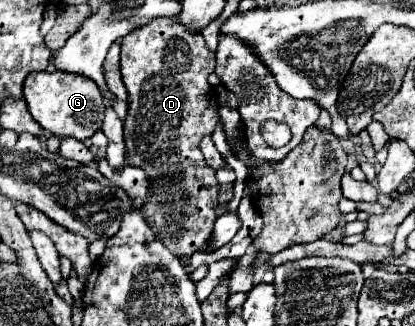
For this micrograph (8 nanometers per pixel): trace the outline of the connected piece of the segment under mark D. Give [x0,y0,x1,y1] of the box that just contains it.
[121,19,221,259]

